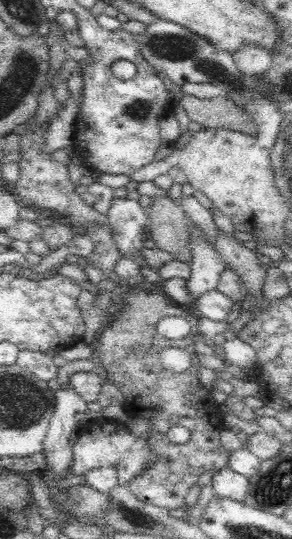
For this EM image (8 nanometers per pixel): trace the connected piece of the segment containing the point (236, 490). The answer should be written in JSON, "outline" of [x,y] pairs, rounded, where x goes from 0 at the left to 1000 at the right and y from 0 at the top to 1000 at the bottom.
{"outline":[[[781,865],[736,874],[719,894],[733,922],[839,931],[849,922],[853,889]]]}

